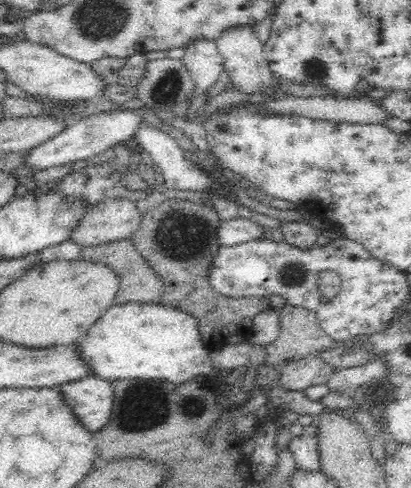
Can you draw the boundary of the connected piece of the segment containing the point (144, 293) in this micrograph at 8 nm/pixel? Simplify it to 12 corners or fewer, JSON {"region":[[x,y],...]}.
{"region":[[129,239],[84,247],[104,264],[119,287],[114,305],[156,304],[161,280]]}

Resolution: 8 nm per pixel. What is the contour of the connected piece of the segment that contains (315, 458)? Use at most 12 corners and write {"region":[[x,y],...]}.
{"region":[[314,423],[289,440],[288,451],[302,470],[320,471]]}

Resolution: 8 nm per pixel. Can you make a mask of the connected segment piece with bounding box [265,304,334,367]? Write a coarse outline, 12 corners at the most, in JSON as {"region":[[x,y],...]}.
{"region":[[286,304],[276,311],[279,333],[266,346],[266,364],[328,350],[334,339],[313,310]]}

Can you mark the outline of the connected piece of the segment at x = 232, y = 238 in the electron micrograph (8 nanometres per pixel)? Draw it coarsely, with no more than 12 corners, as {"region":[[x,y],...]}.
{"region":[[250,219],[221,220],[215,237],[220,246],[258,239],[266,232]]}

